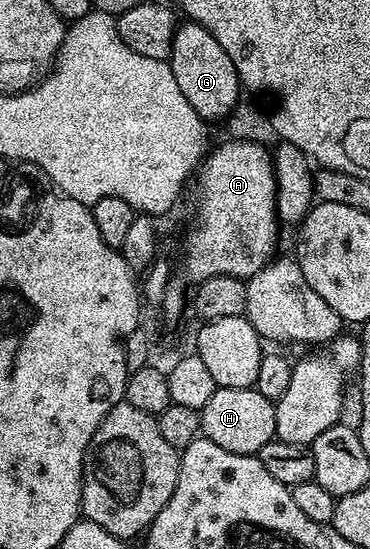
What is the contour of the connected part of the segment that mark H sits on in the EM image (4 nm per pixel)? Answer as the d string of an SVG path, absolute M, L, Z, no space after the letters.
M253 386L250 388L217 388L216 392L206 402L206 406L199 409L200 430L203 439L214 442L214 446L222 446L222 450L230 450L230 454L255 456L271 440L276 439L276 406Z

